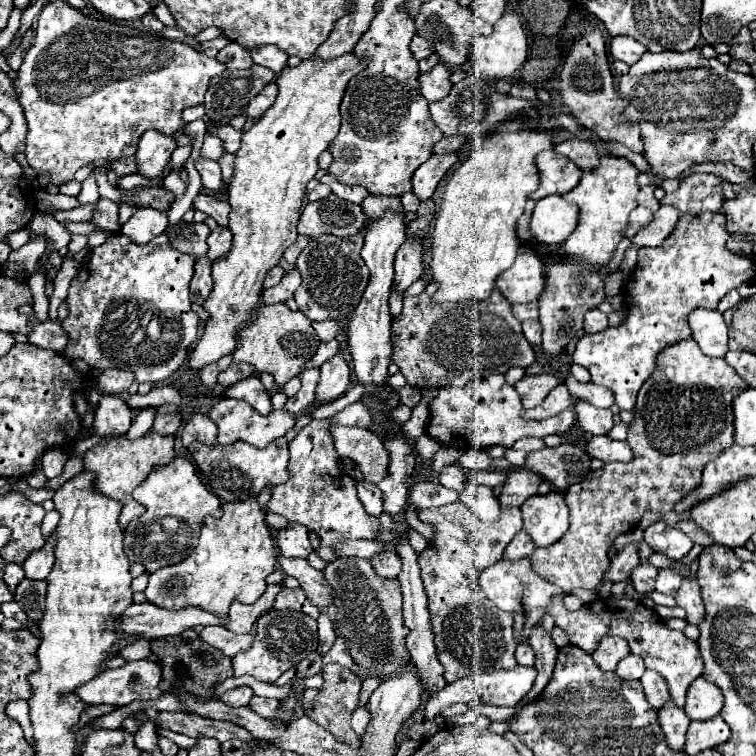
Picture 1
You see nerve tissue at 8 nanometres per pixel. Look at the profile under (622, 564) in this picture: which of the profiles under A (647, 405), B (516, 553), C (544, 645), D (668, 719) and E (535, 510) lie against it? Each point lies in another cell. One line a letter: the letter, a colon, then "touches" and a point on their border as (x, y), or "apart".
A: touches (608, 570)
B: apart
C: apart
D: apart
E: apart

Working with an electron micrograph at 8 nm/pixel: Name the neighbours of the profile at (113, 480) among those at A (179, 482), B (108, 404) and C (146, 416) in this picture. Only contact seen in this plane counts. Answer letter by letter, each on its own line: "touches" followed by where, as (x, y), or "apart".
A: touches (140, 484)
B: touches (115, 435)
C: touches (137, 437)

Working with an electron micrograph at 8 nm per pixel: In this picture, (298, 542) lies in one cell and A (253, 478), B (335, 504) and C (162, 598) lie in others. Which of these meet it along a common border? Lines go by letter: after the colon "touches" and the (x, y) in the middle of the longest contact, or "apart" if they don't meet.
A: apart
B: touches (299, 523)
C: touches (275, 543)

